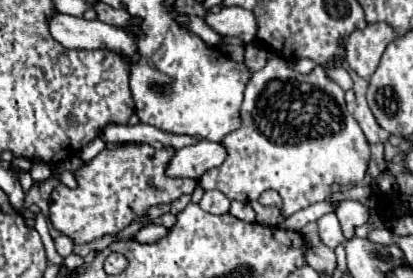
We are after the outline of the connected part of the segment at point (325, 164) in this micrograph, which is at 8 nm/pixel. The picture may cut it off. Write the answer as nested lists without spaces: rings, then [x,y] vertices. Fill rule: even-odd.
[[[270,59],[264,69],[252,73],[240,117],[242,127],[222,141],[228,149],[226,161],[220,169],[210,169],[200,177],[204,191],[218,189],[230,201],[254,201],[266,189],[274,189],[284,201],[282,215],[289,217],[312,203],[324,201],[334,183],[360,183],[366,173],[370,161],[368,141],[348,113],[342,87],[322,67],[302,75],[286,61]]]

